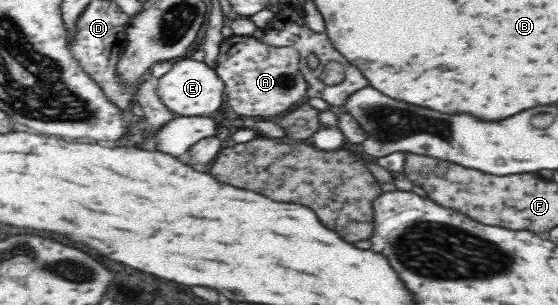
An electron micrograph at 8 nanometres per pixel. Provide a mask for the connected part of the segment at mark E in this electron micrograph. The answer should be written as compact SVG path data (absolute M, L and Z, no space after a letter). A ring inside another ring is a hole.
M192 58L177 59L170 71L153 81L161 101L179 116L211 116L211 113L221 109L226 99L225 84L215 68Z

